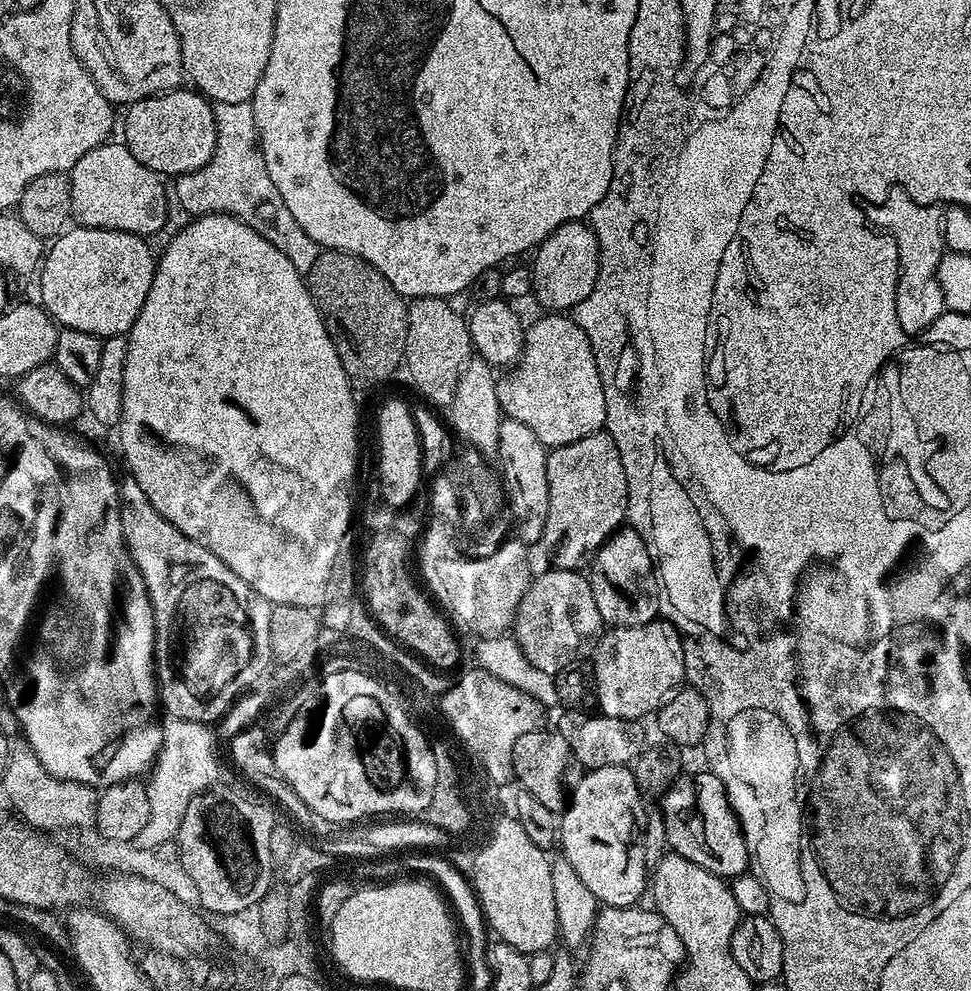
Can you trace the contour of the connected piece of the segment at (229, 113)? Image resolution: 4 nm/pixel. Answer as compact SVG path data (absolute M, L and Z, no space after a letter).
M222 102L216 104L212 109L212 118L216 121L216 145L212 148L212 157L198 170L175 177L175 203L177 200L181 210L189 212L187 215L192 218L207 216L210 212L225 212L227 216L238 218L246 226L262 234L266 242L278 246L278 250L282 250L282 254L286 254L286 258L294 262L294 270L307 274L310 266L318 262L322 249L314 242L314 238L310 238L310 234L306 234L306 230L302 230L302 226L298 226L294 214L286 210L286 202L282 202L282 194L278 194L270 174L266 174L266 162L262 158L260 135L254 126L254 110L251 103Z

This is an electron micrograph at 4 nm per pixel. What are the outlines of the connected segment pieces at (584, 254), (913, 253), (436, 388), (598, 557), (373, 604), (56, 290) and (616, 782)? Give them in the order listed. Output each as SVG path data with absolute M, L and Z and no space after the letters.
M572 220L558 226L535 249L530 261L534 300L552 314L564 314L575 310L578 302L586 298L594 288L599 272L599 246L595 234L587 223Z
M899 186L887 189L884 201L876 213L871 213L870 220L877 229L886 230L892 237L892 243L898 246L900 259L900 277L896 283L896 317L898 326L905 337L923 337L928 327L946 310L943 292L936 279L940 259L946 253L942 212L939 207L925 202L919 204Z
M417 296L408 306L408 329L403 367L408 368L412 384L440 410L447 409L454 398L460 371L468 363L474 349L468 321L451 308L447 299L438 296Z
M621 526L616 529L614 535L607 540L602 547L596 552L595 556L592 557L590 561L590 569L592 568L592 572L589 571L587 573L588 581L590 582L590 590L594 590L594 602L598 606L598 614L602 614L602 618L604 619L605 625L611 626L613 628L633 628L634 626L642 626L643 624L648 624L651 620L657 619L658 613L660 611L660 585L656 579L656 569L652 563L652 559L650 558L650 554L648 553L648 547L646 546L646 542L642 542L642 538L637 532L632 529L630 526Z
M380 506L380 509L368 520L368 545L364 548L364 554L362 550L363 602L367 605L371 617L397 644L415 654L433 669L452 668L460 660L460 644L452 633L453 625L446 619L445 613L426 595L414 572L412 577L412 572L408 569L408 559L411 556L413 559L414 549L422 536L422 516L420 520L418 513L408 511L412 510Z
M69 227L51 241L42 257L38 269L39 303L60 328L86 330L86 334L101 338L127 334L138 318L146 302L146 294L150 294L150 286L154 282L157 257L154 252L152 256L148 244L149 241L145 237L122 232L119 228Z
M602 766L585 771L583 775L580 781L575 781L559 817L559 851L568 859L570 866L574 866L578 878L582 878L582 886L589 888L597 902L609 908L631 908L639 901L636 899L646 892L644 845L638 831L638 816L632 813L632 799L638 796L634 774L628 766Z

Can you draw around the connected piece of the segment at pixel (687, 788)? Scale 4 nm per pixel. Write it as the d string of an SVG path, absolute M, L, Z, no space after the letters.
M711 770L703 771L677 775L664 793L662 811L669 849L715 876L743 876L749 871L750 857L740 820L722 782Z

